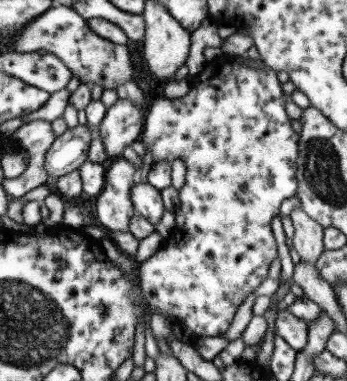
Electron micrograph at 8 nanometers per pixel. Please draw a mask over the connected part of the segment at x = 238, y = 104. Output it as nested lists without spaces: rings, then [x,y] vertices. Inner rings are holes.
[[[221,54],[213,62],[207,63],[203,71],[197,73],[192,78],[191,90],[181,98],[157,99],[153,102],[143,126],[141,143],[145,149],[149,149],[152,154],[153,163],[159,161],[173,162],[176,158],[181,158],[187,167],[184,186],[179,192],[179,208],[174,213],[176,228],[171,236],[166,239],[163,245],[153,256],[141,262],[135,262],[135,276],[138,278],[138,285],[142,290],[142,295],[146,300],[147,308],[153,312],[160,312],[171,323],[178,322],[184,324],[194,334],[199,337],[213,337],[223,335],[227,332],[229,324],[237,312],[237,307],[243,304],[243,300],[260,286],[269,275],[271,262],[278,258],[278,246],[272,231],[272,220],[280,214],[279,207],[283,200],[295,196],[297,192],[296,170],[298,169],[298,152],[300,134],[296,134],[291,125],[291,118],[286,111],[286,102],[289,96],[281,90],[281,83],[277,79],[277,74],[271,68],[261,64],[262,69],[257,70],[240,63],[241,58],[236,58],[229,54]]]

